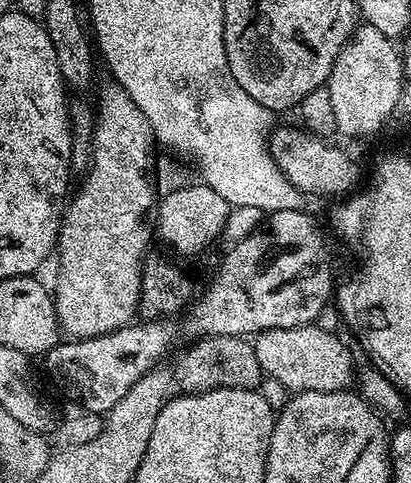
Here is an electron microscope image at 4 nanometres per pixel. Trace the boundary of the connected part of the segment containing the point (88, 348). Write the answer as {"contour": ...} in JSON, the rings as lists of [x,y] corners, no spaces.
{"contour":[[[147,319],[142,323],[132,323],[122,329],[114,329],[113,332],[100,337],[64,340],[46,353],[47,369],[53,376],[63,380],[68,395],[76,397],[86,412],[106,415],[110,409],[117,407],[117,399],[121,399],[121,395],[125,395],[125,391],[129,391],[129,387],[133,387],[133,383],[141,379],[141,375],[145,375],[162,362],[159,360],[170,351],[171,344],[175,341],[175,323],[171,319]]]}

